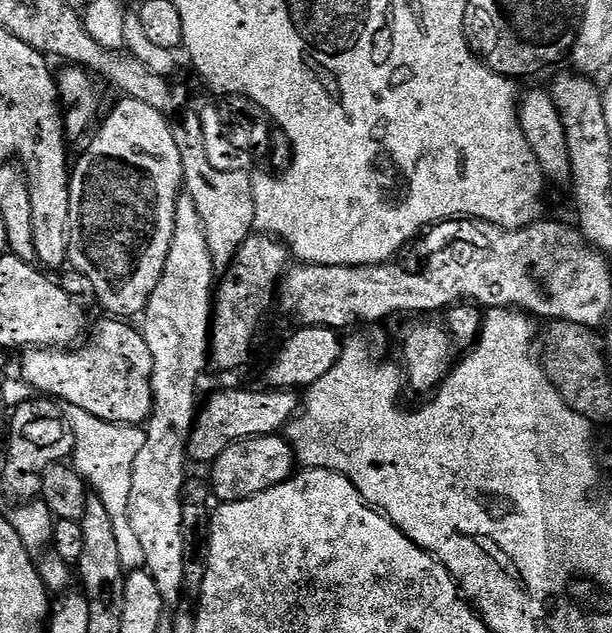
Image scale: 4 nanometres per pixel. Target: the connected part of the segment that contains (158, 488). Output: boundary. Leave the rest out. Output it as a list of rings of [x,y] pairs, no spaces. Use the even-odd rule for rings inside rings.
[[[179,194],[174,218],[172,245],[168,249],[168,261],[164,265],[164,273],[160,277],[160,285],[152,293],[148,301],[140,330],[144,341],[148,341],[148,349],[152,349],[152,393],[154,394],[154,410],[145,424],[146,440],[135,450],[130,468],[130,520],[136,538],[144,548],[146,558],[145,570],[150,573],[160,591],[160,597],[166,605],[178,603],[184,596],[184,561],[188,558],[188,548],[184,545],[182,532],[182,486],[186,483],[188,472],[188,444],[190,433],[194,430],[196,412],[200,407],[198,382],[202,379],[202,370],[208,367],[210,350],[210,325],[212,322],[212,296],[215,292],[216,272],[214,262],[208,253],[208,237],[204,233],[204,225],[200,221],[200,213],[196,213],[196,205],[190,194]]]

